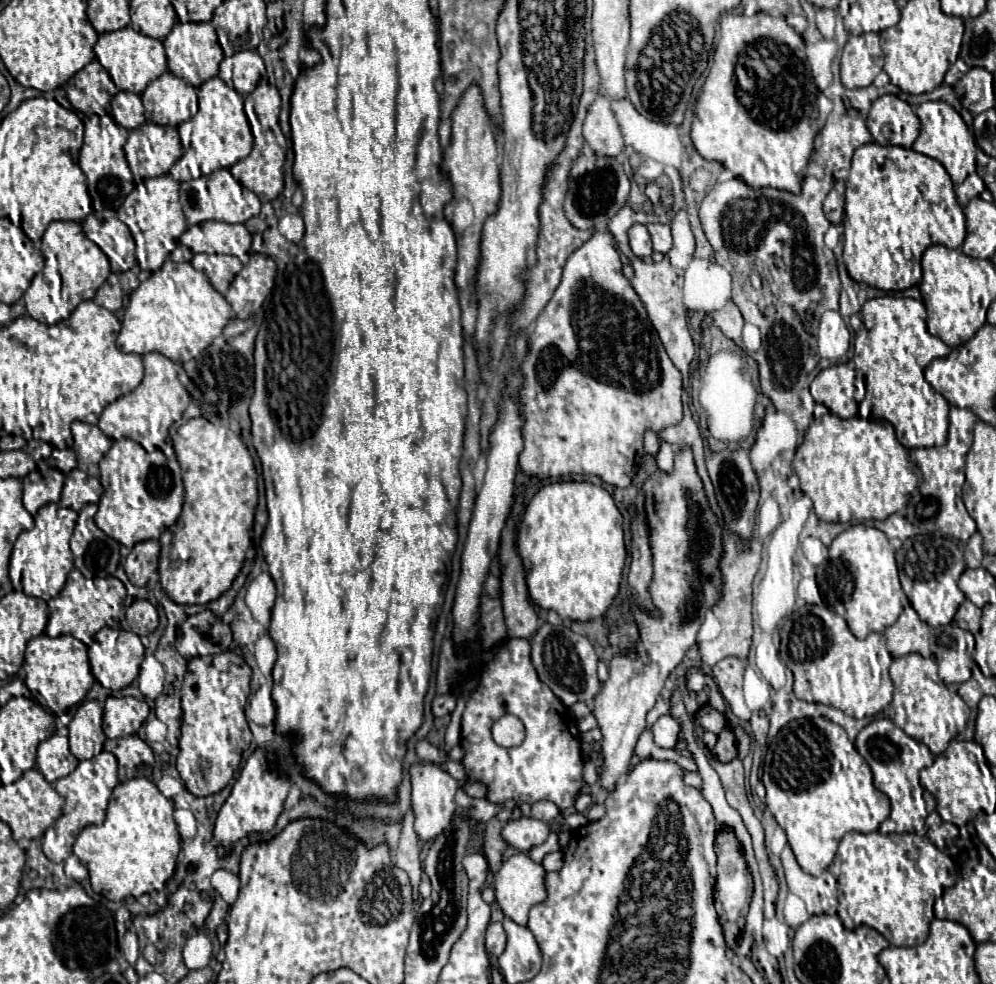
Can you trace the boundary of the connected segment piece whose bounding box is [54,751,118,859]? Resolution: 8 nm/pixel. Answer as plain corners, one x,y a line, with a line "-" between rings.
102,751
98,753
94,759
88,761
80,761
76,771
72,771
70,775
58,779
54,783
54,789
64,797
64,813
62,817
54,823
54,831
56,831
56,845
58,845
58,857
66,857
72,853
72,845
78,837
78,833
88,827
88,825
102,825
104,817
106,817
106,805
110,799
112,789
118,785
118,761
112,753

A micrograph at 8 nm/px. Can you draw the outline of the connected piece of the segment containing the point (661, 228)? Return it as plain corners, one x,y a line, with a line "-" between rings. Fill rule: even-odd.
648,225
648,233
650,233
650,239
652,239
654,251
660,251
660,253
666,255
672,247
670,227
668,225

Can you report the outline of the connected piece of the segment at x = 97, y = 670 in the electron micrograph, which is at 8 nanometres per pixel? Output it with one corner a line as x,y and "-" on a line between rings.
104,627
94,635
94,643
88,647
88,657
90,669
98,683
110,691
120,691
138,677
138,669
144,659
144,645
140,643
140,637
136,633

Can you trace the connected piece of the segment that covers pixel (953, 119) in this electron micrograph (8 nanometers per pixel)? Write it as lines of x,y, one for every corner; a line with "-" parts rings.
926,101
916,107
916,115
920,119
920,137
914,141
912,149
928,155
944,165
944,169
950,173
954,185
960,185
970,173
976,171
976,141
972,133
968,131
964,119
944,101

